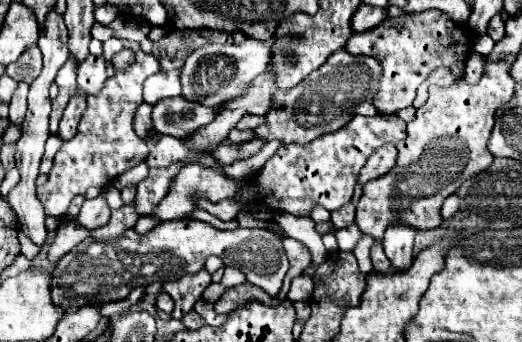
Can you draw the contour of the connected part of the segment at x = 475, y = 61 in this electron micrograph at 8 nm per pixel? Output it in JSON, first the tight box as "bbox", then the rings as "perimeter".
{"bbox":[466,52,482,82],"perimeter":[[[474,52],[466,62],[466,80],[474,82],[476,78],[480,78],[480,72],[482,72],[482,54]]]}

